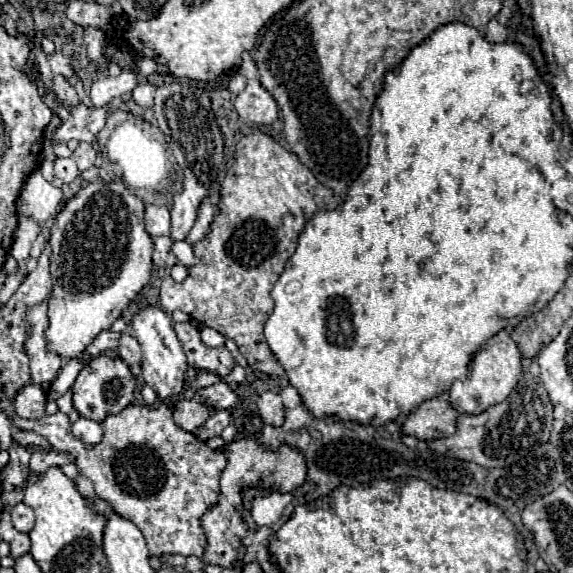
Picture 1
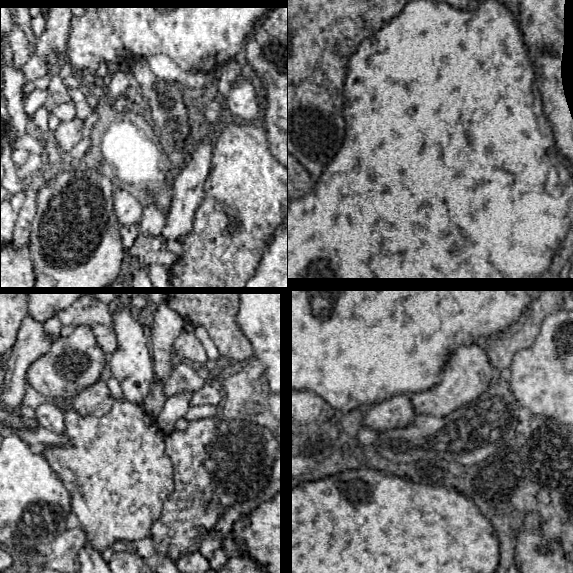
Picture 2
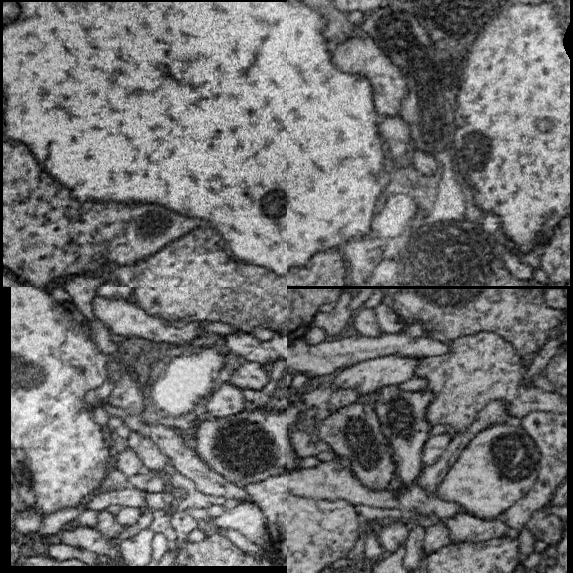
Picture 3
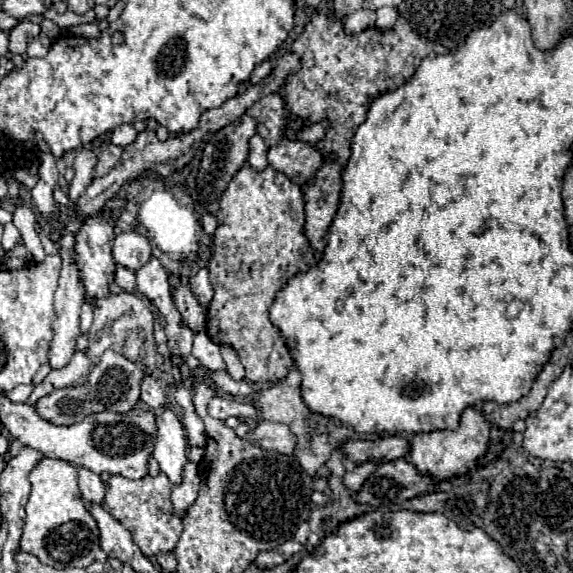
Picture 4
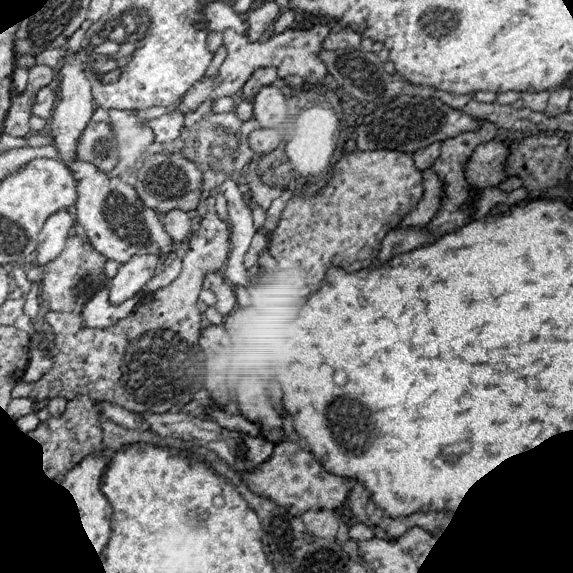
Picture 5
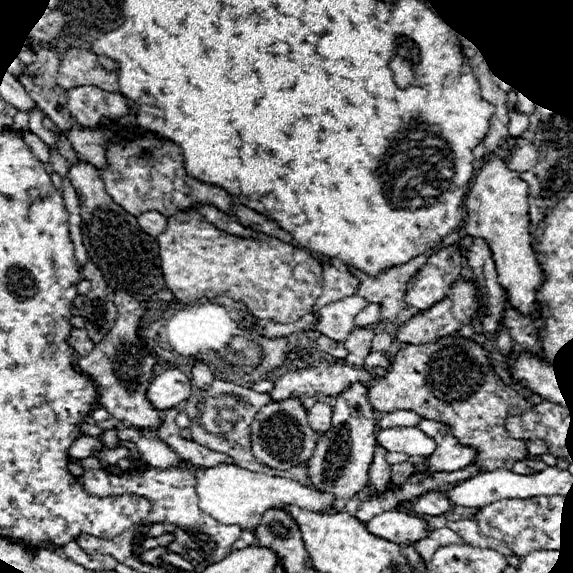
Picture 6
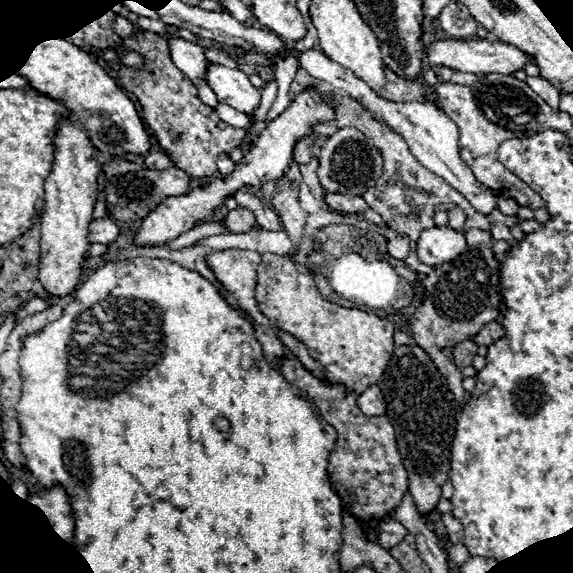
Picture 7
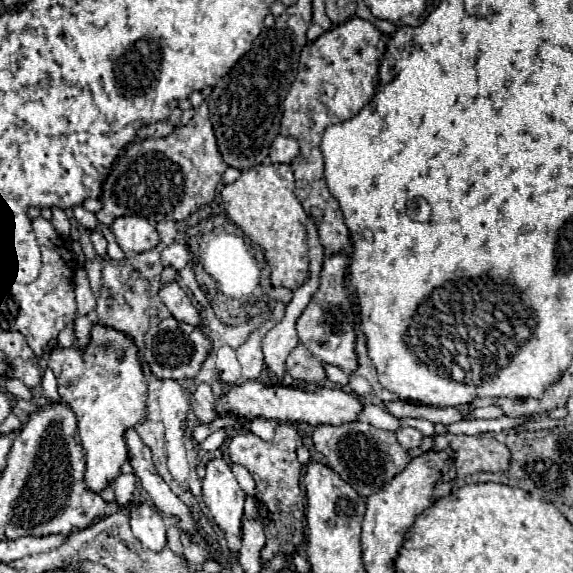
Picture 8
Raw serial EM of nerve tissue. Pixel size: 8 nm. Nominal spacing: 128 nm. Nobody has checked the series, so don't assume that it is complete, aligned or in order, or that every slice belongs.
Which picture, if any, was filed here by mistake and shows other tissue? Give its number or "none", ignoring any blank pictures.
none

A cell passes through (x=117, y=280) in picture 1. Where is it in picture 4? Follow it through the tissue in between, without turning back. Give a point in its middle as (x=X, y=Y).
(x=93, y=245)

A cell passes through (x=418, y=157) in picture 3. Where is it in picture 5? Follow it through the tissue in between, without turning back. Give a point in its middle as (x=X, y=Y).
(x=238, y=424)

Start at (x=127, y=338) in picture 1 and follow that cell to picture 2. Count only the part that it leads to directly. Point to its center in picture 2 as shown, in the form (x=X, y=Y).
(x=108, y=340)

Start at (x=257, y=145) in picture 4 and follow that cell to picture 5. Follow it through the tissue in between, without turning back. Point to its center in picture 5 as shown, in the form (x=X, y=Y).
(x=422, y=160)

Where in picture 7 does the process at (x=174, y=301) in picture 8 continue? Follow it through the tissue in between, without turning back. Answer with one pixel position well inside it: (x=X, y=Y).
(x=340, y=203)

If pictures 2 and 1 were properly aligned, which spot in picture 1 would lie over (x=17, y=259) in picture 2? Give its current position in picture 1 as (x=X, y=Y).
(x=44, y=281)

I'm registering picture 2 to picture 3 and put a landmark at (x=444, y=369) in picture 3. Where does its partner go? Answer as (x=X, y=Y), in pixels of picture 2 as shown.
(x=139, y=448)

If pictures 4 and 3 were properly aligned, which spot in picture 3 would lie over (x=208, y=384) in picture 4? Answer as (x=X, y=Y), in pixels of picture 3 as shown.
(x=339, y=328)

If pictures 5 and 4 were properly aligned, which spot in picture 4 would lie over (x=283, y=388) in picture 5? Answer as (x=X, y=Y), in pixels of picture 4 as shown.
(x=359, y=414)

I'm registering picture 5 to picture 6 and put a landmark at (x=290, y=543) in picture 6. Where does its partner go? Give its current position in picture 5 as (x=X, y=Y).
(x=76, y=150)

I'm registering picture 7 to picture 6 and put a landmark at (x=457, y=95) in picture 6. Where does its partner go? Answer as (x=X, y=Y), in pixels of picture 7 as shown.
(x=49, y=383)

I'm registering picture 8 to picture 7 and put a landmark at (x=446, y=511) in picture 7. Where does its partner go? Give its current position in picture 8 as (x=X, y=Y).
(x=282, y=11)

